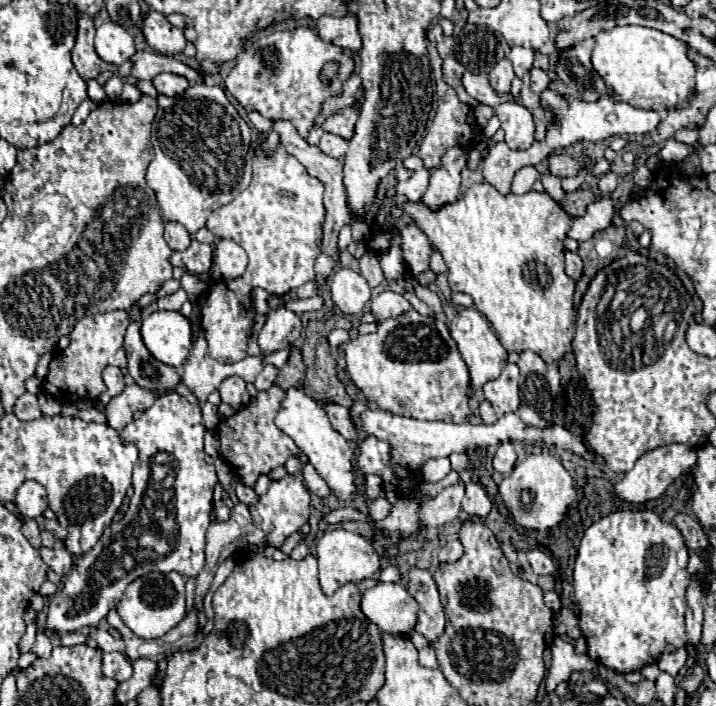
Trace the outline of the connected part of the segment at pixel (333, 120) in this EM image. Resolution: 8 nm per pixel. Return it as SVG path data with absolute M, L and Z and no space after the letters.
M343 108L341 112L329 116L323 122L323 130L331 132L331 134L337 134L337 136L345 136L345 140L349 140L353 136L353 128L355 128L357 116L359 114L357 114L355 108Z

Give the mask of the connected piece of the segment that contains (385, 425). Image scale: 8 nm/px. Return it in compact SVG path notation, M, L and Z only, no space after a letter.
M379 408L363 412L361 420L363 420L363 428L367 430L367 434L371 434L371 436L375 436L391 446L391 462L405 466L405 468L409 466L411 470L423 466L429 458L449 456L453 452L467 452L467 450L475 450L475 448L497 446L505 440L515 440L515 442L523 442L523 444L537 444L537 446L545 446L545 444L557 446L557 448L569 450L585 460L595 460L595 452L589 448L589 444L583 440L581 434L573 434L563 426L547 426L547 428L527 426L515 412L501 416L491 426L487 426L487 424L473 426L469 422L461 422L461 424L421 422L421 420L413 420L413 418L405 418L405 416L393 416L389 412L379 410Z

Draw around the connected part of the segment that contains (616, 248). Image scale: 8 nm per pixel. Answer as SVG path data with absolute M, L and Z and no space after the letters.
M609 226L605 230L599 230L593 234L591 240L579 243L577 254L581 256L585 270L583 276L577 282L577 290L575 290L575 306L579 306L589 280L607 264L613 262L613 258L619 256L621 246L625 242L625 228L623 226Z

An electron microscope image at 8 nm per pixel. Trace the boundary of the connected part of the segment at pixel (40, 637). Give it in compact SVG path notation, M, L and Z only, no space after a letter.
M37 632L37 640L35 640L31 652L35 652L39 658L49 658L51 650L53 650L53 644L51 644L49 634L47 632Z

